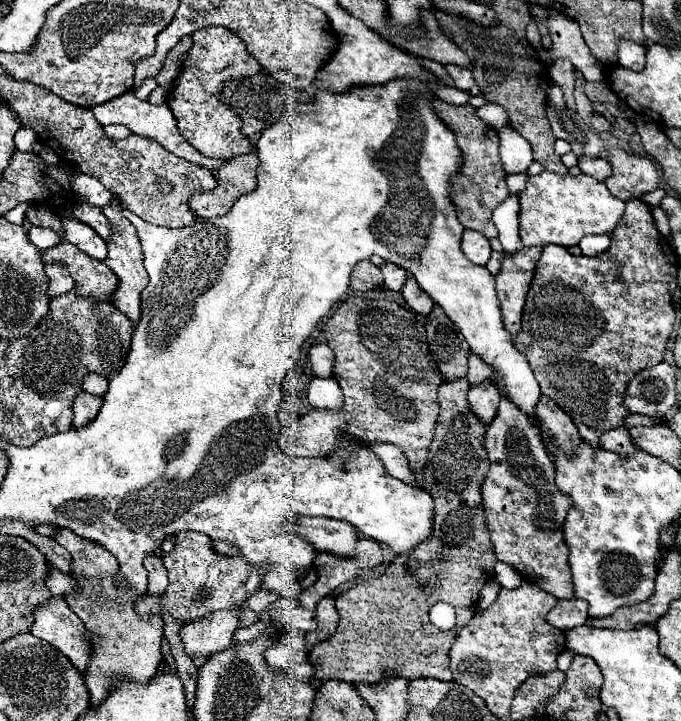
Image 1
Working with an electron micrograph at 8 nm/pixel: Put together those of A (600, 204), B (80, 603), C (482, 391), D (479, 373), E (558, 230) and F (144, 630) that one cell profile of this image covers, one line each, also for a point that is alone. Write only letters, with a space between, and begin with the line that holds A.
A E
B F
C
D

